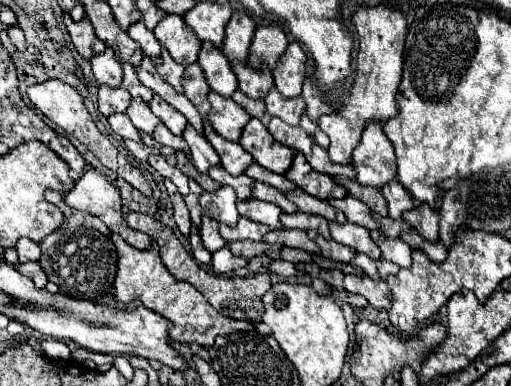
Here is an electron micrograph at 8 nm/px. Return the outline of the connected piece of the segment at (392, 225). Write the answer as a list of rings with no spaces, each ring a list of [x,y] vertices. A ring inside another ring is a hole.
[[[385,216],[385,218],[379,218],[379,222],[381,222],[381,232],[383,232],[385,236],[389,236],[389,238],[395,238],[395,236],[399,236],[403,230],[409,230],[409,224],[405,224],[403,218],[401,218],[401,220],[393,220],[393,218]]]

